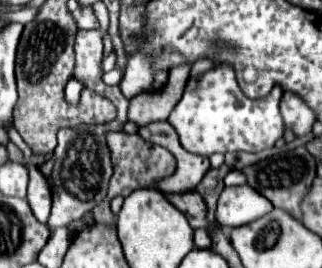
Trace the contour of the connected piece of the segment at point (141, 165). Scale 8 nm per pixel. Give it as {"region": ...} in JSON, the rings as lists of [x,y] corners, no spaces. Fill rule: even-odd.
{"region":[[[108,131],[106,143],[108,143],[108,149],[110,149],[112,167],[114,167],[114,175],[112,175],[110,187],[108,187],[108,199],[112,199],[116,195],[126,197],[140,187],[152,187],[152,183],[156,179],[168,177],[168,175],[174,173],[172,155],[164,147],[142,141],[142,137],[138,137],[138,135],[128,135],[128,133],[122,133],[122,131]],[[140,179],[142,179],[142,183],[140,183]]]}

